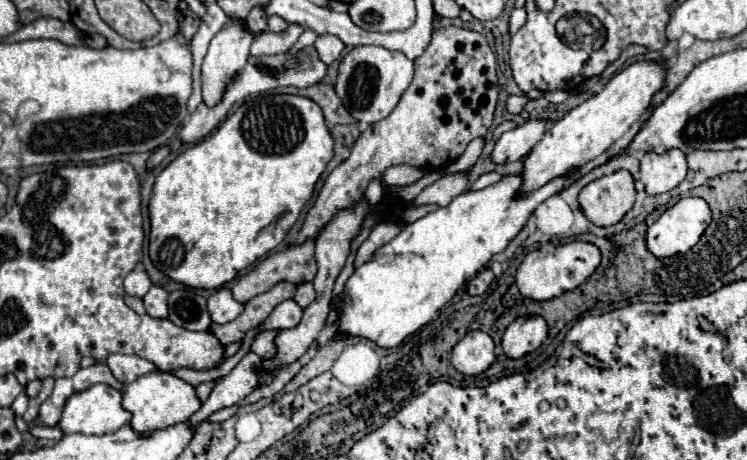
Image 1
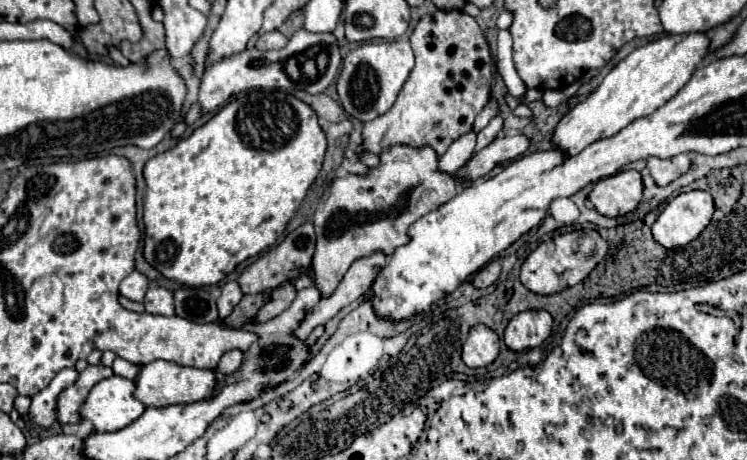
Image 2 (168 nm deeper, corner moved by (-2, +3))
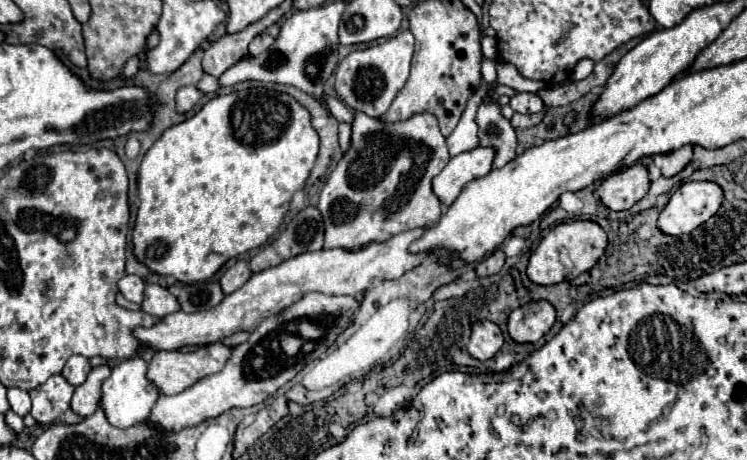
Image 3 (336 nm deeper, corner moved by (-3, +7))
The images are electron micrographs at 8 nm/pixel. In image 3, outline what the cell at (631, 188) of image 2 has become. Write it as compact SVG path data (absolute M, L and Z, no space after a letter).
M641 163L617 171L601 181L597 187L599 199L611 211L627 211L641 201L649 191L649 175Z

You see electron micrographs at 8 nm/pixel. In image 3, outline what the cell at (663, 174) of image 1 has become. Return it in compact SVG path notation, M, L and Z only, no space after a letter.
M685 145L677 151L671 151L671 153L665 153L665 155L655 155L653 161L661 169L663 177L673 177L691 161L691 157L693 157L693 147Z

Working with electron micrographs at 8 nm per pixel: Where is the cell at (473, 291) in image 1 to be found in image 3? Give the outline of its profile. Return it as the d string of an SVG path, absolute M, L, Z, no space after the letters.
M497 249L497 251L493 251L491 255L487 255L485 259L481 259L479 261L479 265L477 265L477 277L489 277L489 275L495 275L501 267L503 267L503 263L505 263L505 253L501 251L501 249Z

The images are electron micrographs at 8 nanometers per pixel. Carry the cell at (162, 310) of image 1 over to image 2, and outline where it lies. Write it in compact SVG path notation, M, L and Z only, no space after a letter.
M152 287L144 297L144 307L152 315L174 315L172 293L164 287Z

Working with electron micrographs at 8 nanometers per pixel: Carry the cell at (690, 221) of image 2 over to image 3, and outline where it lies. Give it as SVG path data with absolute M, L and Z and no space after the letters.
M687 181L669 199L659 215L659 229L667 235L685 235L717 213L723 191L711 181Z

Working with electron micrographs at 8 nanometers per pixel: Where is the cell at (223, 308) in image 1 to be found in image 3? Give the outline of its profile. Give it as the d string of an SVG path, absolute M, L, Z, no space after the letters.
M237 261L233 267L229 267L229 269L225 271L225 275L223 275L221 281L219 281L223 293L229 295L229 293L237 291L239 287L243 287L243 285L249 281L251 275L253 275L253 273L251 273L249 265L247 265L245 261Z

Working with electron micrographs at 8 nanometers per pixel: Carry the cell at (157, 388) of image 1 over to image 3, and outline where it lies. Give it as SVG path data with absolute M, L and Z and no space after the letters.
M213 343L207 347L199 347L199 351L193 353L181 353L181 351L155 351L151 361L149 361L149 369L147 369L147 379L163 393L163 395L175 395L185 391L187 387L195 385L199 379L219 373L225 365L225 361L229 359L231 349L221 345L221 343Z

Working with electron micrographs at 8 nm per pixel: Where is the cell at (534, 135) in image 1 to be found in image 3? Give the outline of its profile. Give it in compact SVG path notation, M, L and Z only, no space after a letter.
M475 147L453 157L447 167L433 179L433 191L437 193L441 203L451 205L461 193L463 185L487 175L491 171L493 157L493 147Z

